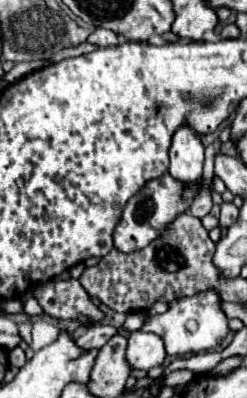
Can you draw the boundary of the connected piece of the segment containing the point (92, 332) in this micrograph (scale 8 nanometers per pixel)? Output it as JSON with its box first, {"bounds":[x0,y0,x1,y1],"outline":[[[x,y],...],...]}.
{"bounds":[75,324,119,350],"outline":[[[93,324],[85,334],[77,336],[75,342],[81,350],[93,350],[93,348],[103,348],[103,344],[117,334],[119,330],[115,326],[107,326],[107,324]]]}

